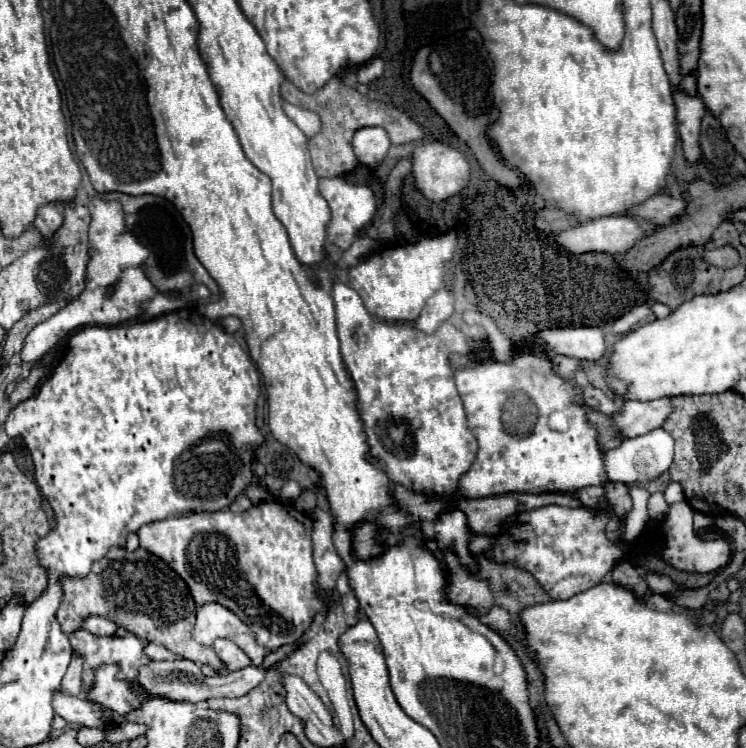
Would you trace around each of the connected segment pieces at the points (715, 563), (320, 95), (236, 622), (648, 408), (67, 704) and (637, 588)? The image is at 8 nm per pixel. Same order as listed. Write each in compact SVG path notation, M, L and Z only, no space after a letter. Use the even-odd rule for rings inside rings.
M684 500L684 502L676 502L670 506L670 512L663 520L663 523L655 529L654 532L658 536L666 539L666 544L662 548L662 558L664 562L668 562L670 566L682 570L682 572L698 572L698 574L708 574L714 572L718 568L724 568L730 560L730 544L722 538L716 540L704 540L696 534L694 530L694 510L692 506Z
M332 78L324 84L324 88L320 88L314 94L304 94L300 92L294 84L290 84L288 80L282 82L280 86L280 94L286 102L302 106L310 112L316 112L322 120L322 130L308 140L310 146L310 154L312 154L312 162L314 162L314 170L320 178L330 178L330 176L344 176L348 172L352 172L356 168L356 156L352 150L352 136L358 128L364 126L380 126L388 132L392 144L408 144L408 142L416 142L416 140L424 140L430 134L426 132L426 128L422 128L420 124L416 124L406 112L398 110L392 104L386 102L378 102L378 100L370 100L366 96L362 96L360 92L356 92L354 88L342 86L340 78Z
M208 602L198 610L194 636L206 646L212 646L216 638L228 638L252 658L254 666L260 666L270 654L266 646L260 646L256 642L250 626L246 626L230 608L218 602Z
M668 396L650 400L650 402L624 400L622 412L614 414L612 418L618 430L624 434L624 438L636 438L654 428L660 428L672 410L674 406Z
M54 696L54 710L60 714L68 724L84 726L84 728L106 728L112 722L88 700L82 696Z
M628 560L620 562L620 564L612 570L612 578L614 578L614 584L624 586L626 590L630 588L630 592L634 592L638 598L648 598L648 596L654 594L654 592L650 590L648 582L636 572L636 568L634 568Z

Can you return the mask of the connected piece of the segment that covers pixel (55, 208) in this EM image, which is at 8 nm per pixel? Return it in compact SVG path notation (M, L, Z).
M50 202L36 212L34 226L40 230L40 234L44 238L52 236L52 232L56 232L56 228L60 228L60 224L62 224L62 212L56 202Z

